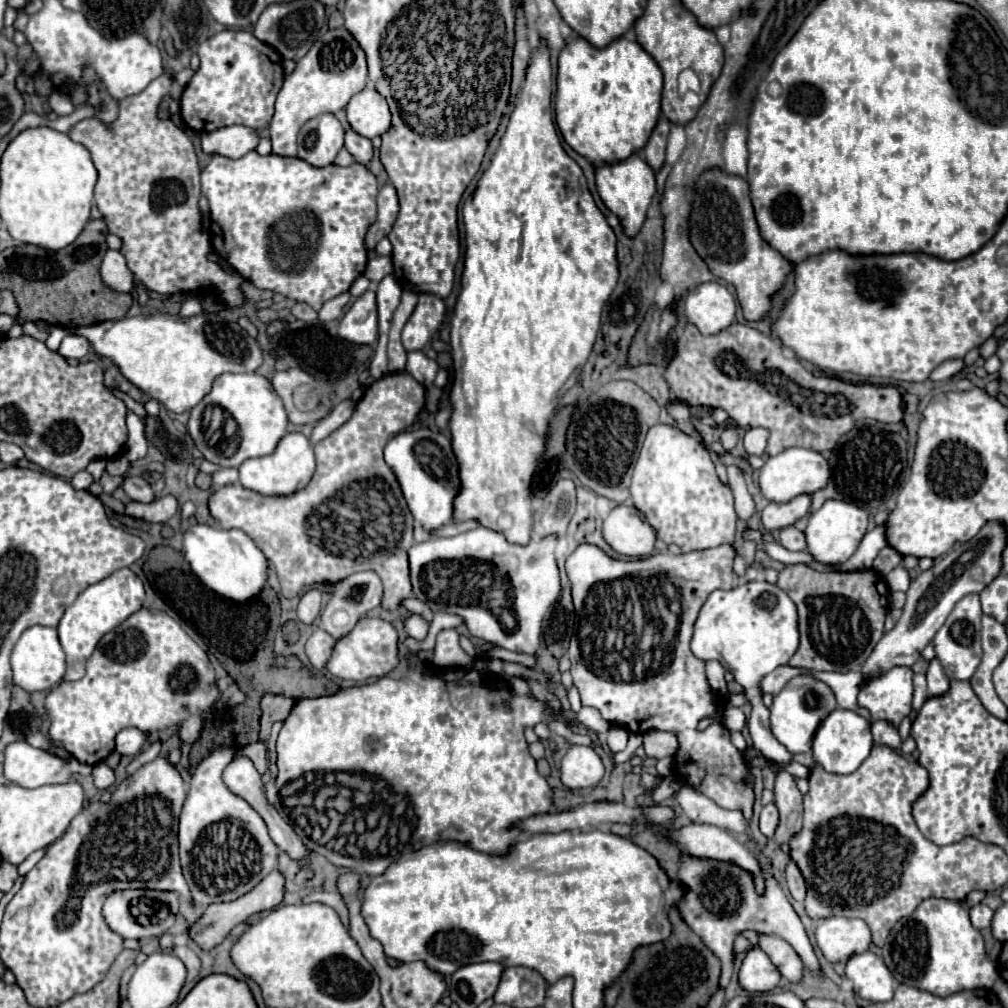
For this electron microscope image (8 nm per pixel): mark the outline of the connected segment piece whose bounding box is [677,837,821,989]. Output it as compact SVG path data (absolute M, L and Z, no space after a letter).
M751 837L745 839L745 847L761 865L761 873L765 879L763 893L757 893L753 875L735 863L715 861L715 859L699 859L699 857L693 857L687 853L681 853L681 861L679 861L677 881L685 889L679 899L679 913L687 921L687 925L701 937L701 941L721 959L721 965L723 965L721 987L723 989L727 987L731 973L733 973L733 941L745 929L759 929L761 933L773 933L773 935L779 933L779 937L785 939L795 949L795 953L801 957L807 971L821 971L801 919L795 913L795 909L791 907L789 899L785 897L783 889L779 887L779 883L773 875L771 861L763 859L761 849L757 847L757 843Z

